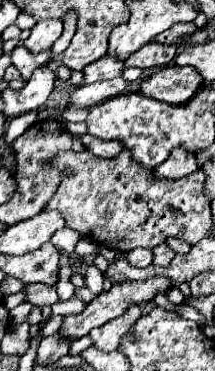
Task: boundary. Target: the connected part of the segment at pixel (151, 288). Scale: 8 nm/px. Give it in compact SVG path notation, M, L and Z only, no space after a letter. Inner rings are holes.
M165 275L149 277L149 279L145 279L145 281L129 281L129 283L113 285L107 293L97 295L97 297L85 307L83 313L79 313L79 315L71 315L71 317L65 317L65 319L63 319L61 335L73 337L73 339L85 337L85 335L89 335L91 329L101 327L103 323L107 323L107 321L117 319L119 315L123 315L123 313L127 311L127 307L131 307L131 305L141 305L141 303L147 303L147 301L153 301L157 293L167 293L171 287L173 287L173 281L169 281L169 277L165 277Z

